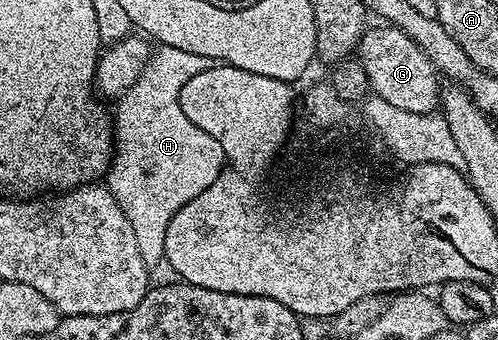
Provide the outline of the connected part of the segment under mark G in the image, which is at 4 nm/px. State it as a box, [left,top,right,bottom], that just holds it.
[355,22,442,114]

